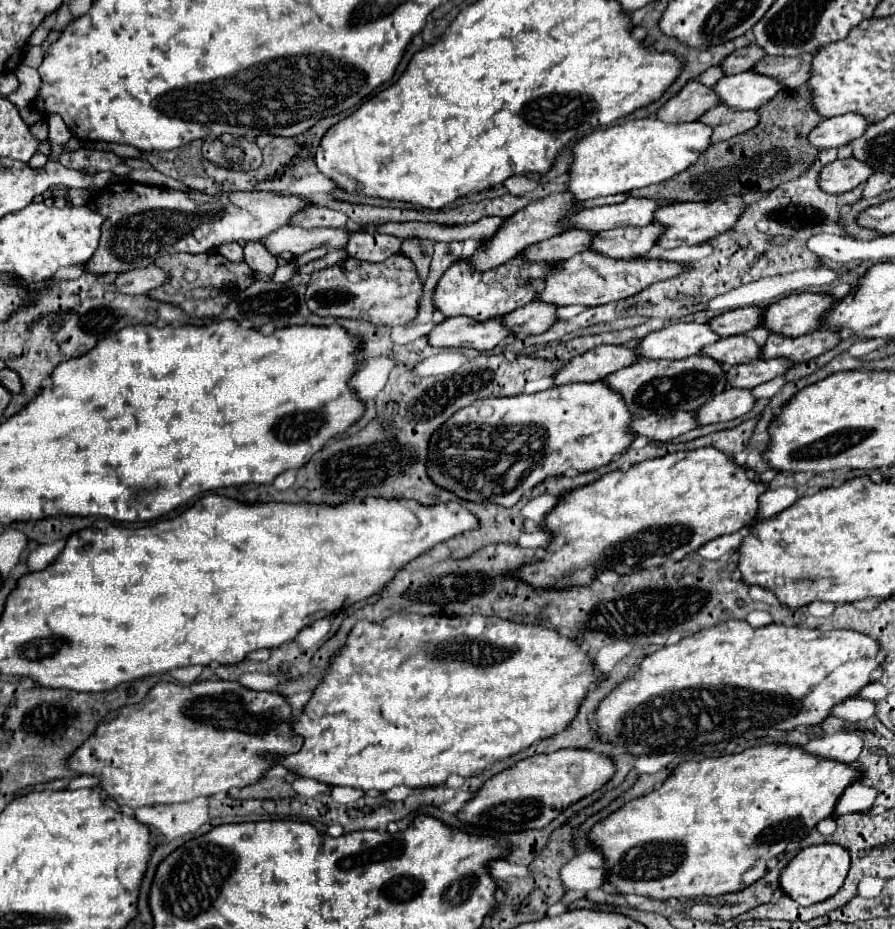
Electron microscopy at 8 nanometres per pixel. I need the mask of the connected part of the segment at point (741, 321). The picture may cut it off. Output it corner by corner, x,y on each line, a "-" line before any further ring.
739,307
739,309
725,311
725,313
709,319
707,323
711,325
711,329
715,333
719,333
719,337
741,335
741,333
747,333
747,331
759,327
761,313
763,313
761,307

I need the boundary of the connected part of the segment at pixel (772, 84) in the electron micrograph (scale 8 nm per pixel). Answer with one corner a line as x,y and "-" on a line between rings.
745,71
745,73
721,77
711,89
719,97
721,105
747,111
747,109
757,109
765,105
783,87
771,77

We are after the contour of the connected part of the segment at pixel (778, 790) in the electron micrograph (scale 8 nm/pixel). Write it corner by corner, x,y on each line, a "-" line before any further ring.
757,745
751,749
745,749
743,753
737,755
723,755
723,757
715,757
715,759
705,759
705,761
687,761
677,765
669,777
665,779
665,783
659,789
653,789
651,793
631,799
627,801
621,809
617,809
615,813
607,815
605,819
601,819
599,823
595,823
591,827
591,831
587,833
589,843
597,847
597,851
603,853
603,861
605,861
605,883
615,887
617,893
621,895
643,895
649,899
671,899
671,897
701,897
701,895
725,895
725,893
735,893
741,891
745,887
749,887
751,883
755,883
757,879
761,879
767,873
767,861
781,855
789,843
803,839
811,829
815,829
815,825
821,819
827,819
833,815
835,803
839,799
839,795
843,793
843,789
847,785
851,785
853,781
859,779
859,769
853,769
845,763
839,761
831,761
831,759
823,759
817,755
809,755
805,753
801,747
791,747
791,745

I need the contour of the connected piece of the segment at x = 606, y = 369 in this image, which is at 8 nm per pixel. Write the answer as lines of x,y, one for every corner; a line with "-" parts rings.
601,345
583,355
573,357
563,365
563,369
555,371
555,385
567,383
595,383
601,381
605,375
615,373
623,367
629,367
637,361
637,353
631,353
629,347
623,345

